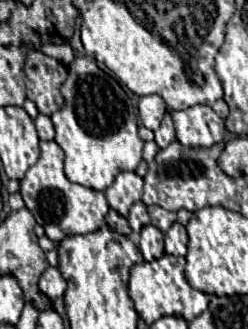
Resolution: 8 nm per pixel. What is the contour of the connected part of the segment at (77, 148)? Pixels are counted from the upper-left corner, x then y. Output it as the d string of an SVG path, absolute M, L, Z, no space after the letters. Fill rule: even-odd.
M77 57L69 65L67 81L61 85L61 95L65 105L51 115L55 125L55 143L65 151L65 175L69 181L79 183L83 187L91 187L97 191L105 191L121 171L135 171L141 161L143 139L137 133L137 117L135 107L123 87L105 71L97 67L95 61L85 57Z

